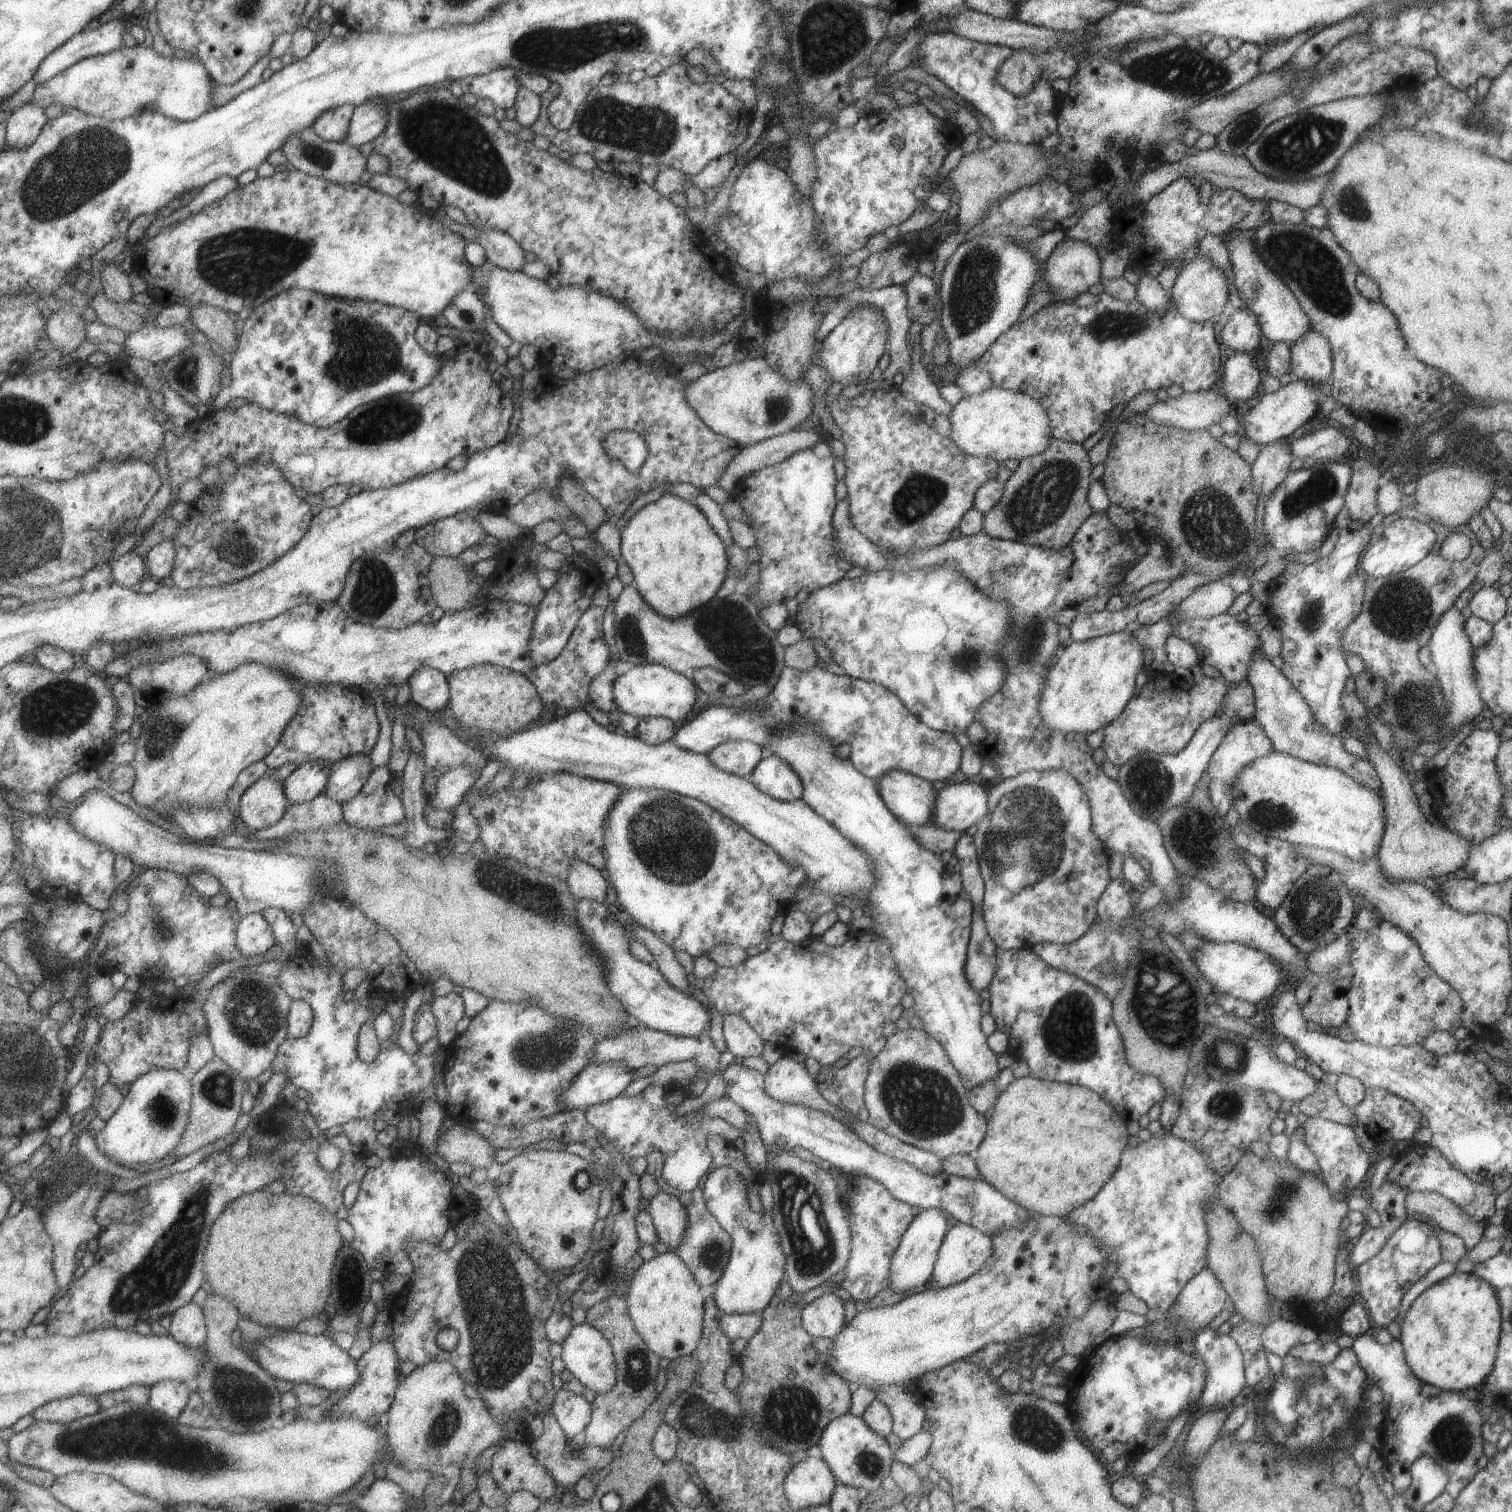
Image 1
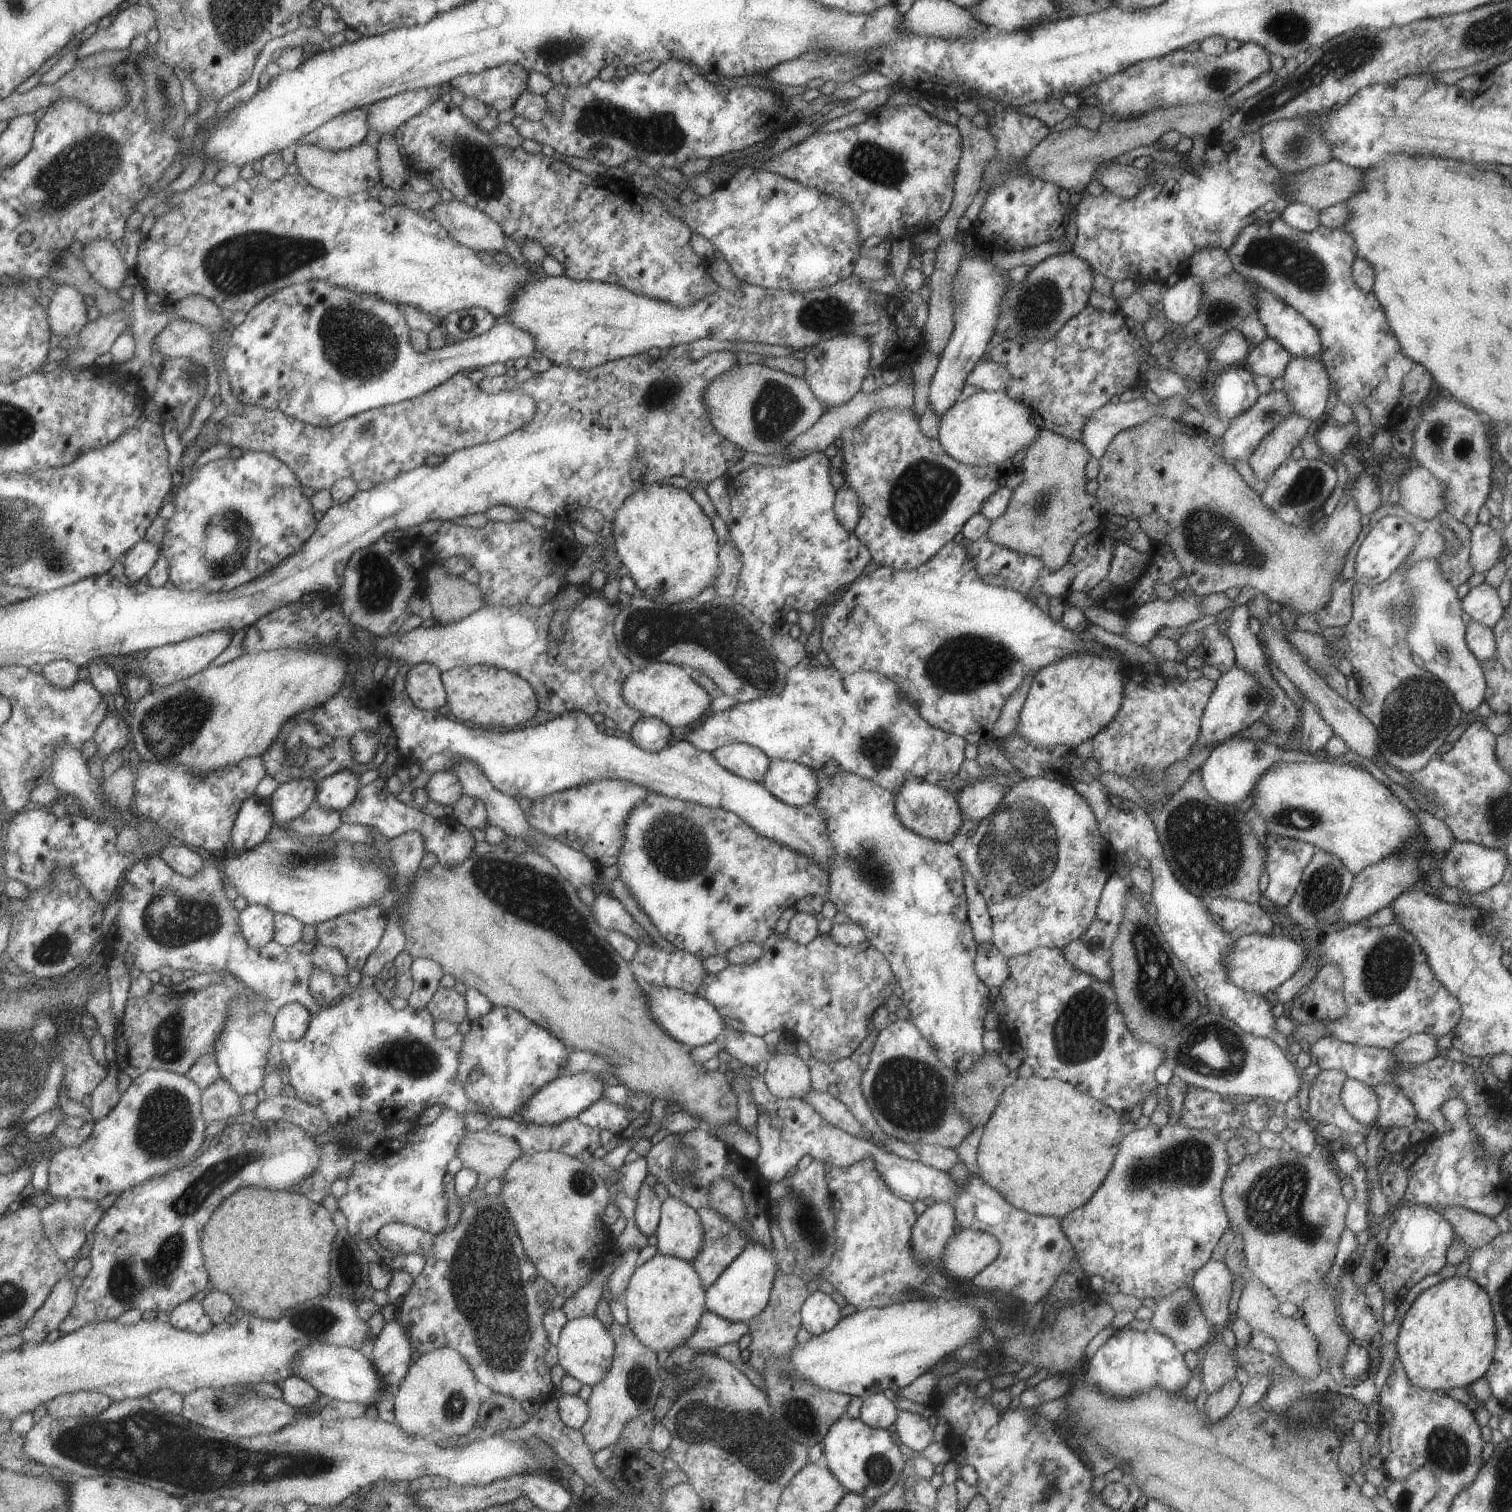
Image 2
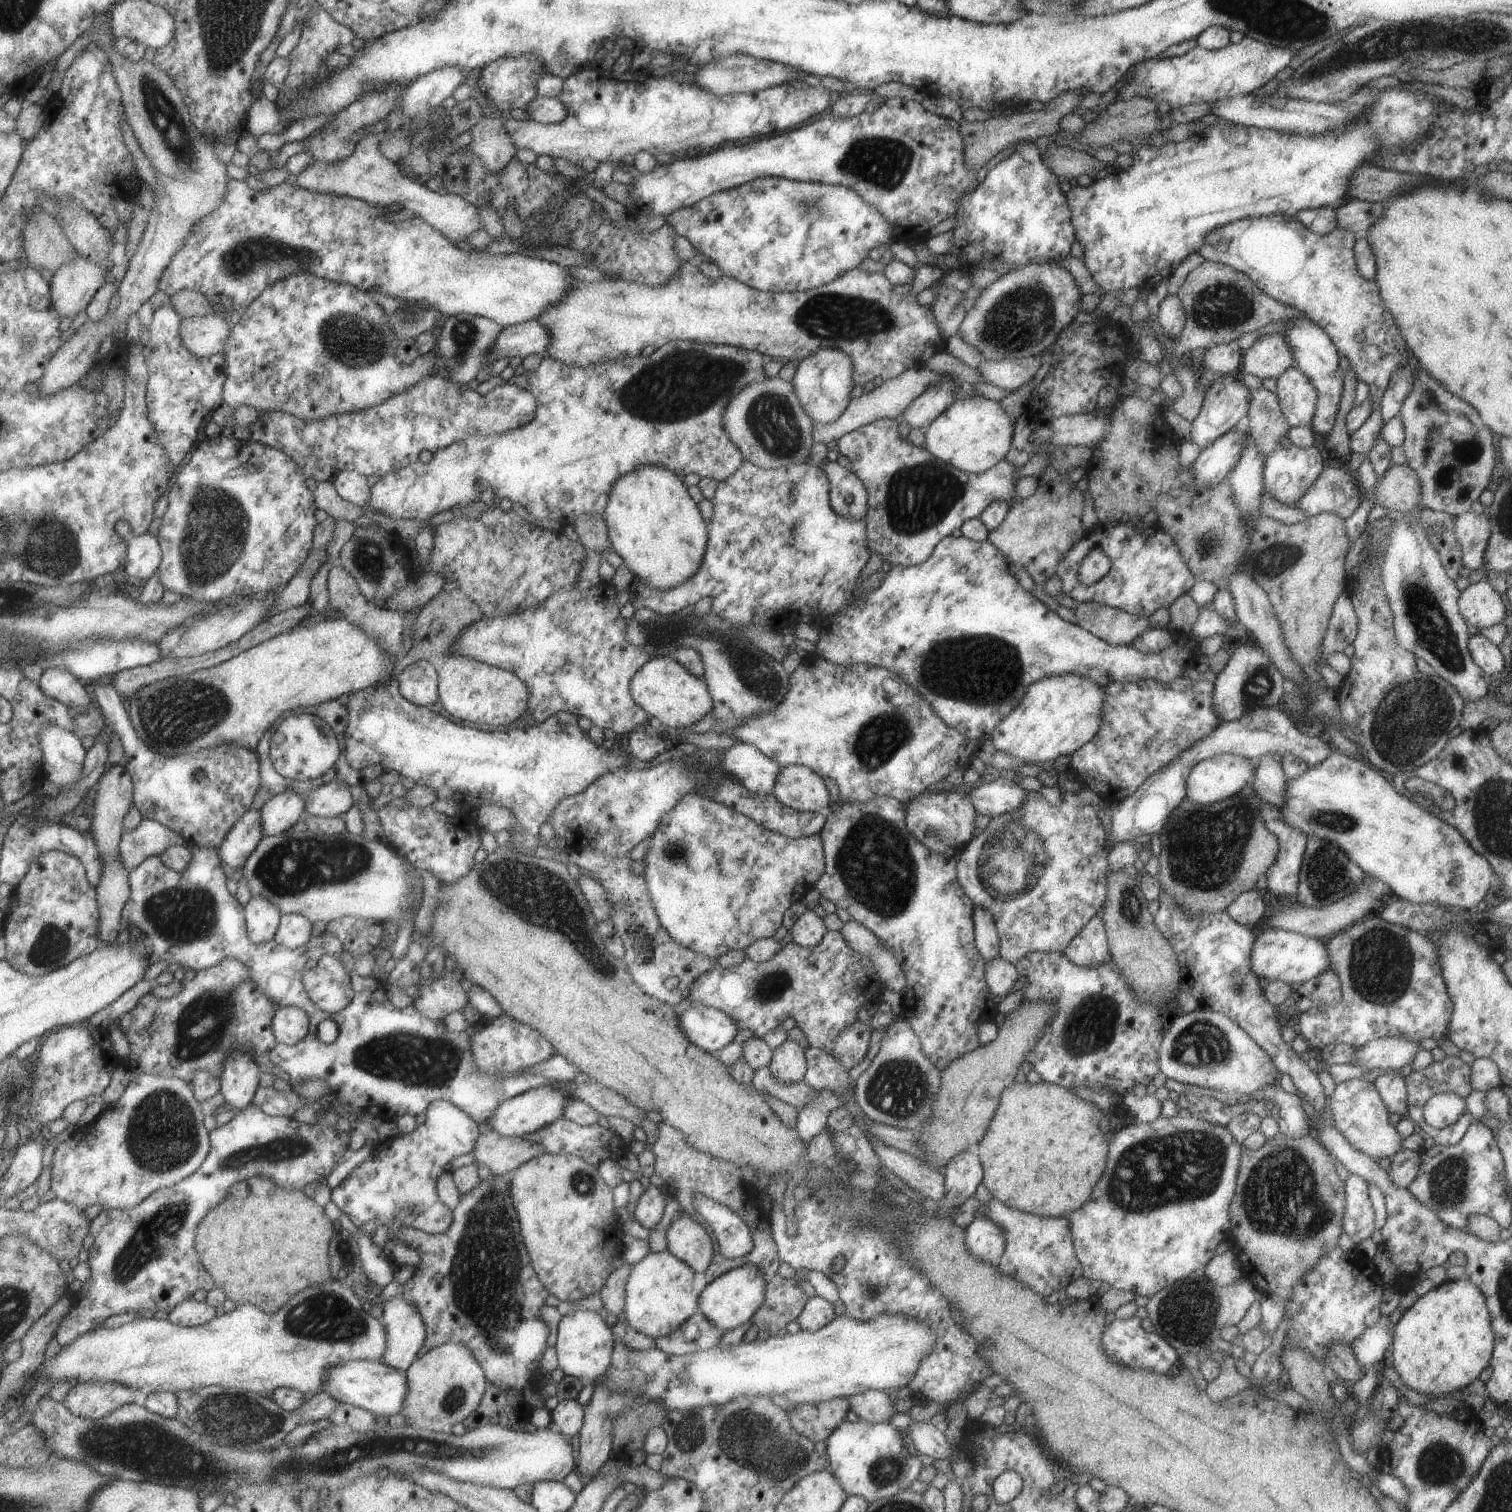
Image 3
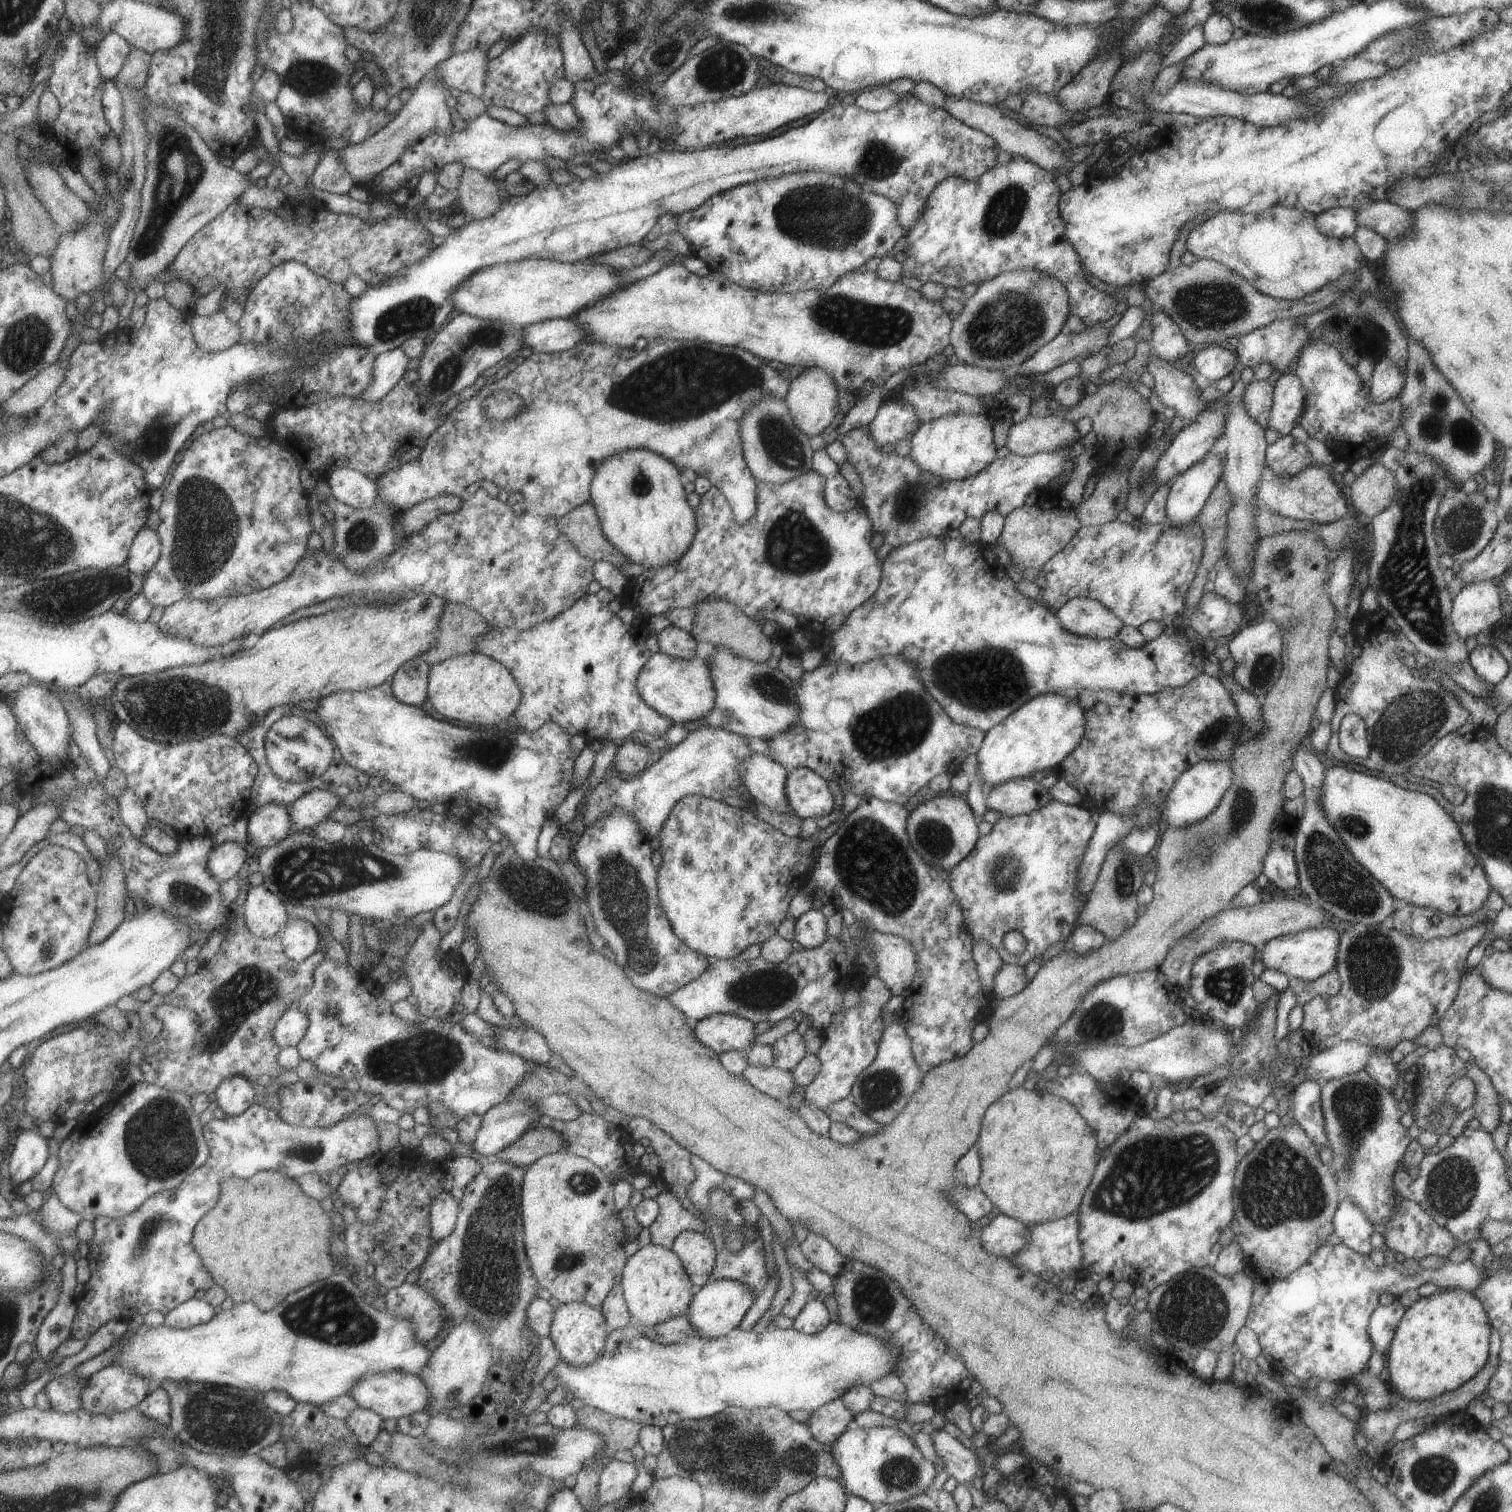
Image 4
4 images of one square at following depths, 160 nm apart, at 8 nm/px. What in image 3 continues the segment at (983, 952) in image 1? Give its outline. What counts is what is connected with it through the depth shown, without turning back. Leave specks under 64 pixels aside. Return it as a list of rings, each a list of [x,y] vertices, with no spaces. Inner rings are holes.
[[[997,955],[984,964],[984,979],[995,998],[1001,1000],[1019,978],[1013,964]]]

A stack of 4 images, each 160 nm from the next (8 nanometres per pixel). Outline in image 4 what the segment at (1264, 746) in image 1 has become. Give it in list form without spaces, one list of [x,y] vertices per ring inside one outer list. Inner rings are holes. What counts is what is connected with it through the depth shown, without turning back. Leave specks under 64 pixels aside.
[[[1197,762],[1195,766],[1185,770],[1169,790],[1162,811],[1163,827],[1185,828],[1189,824],[1195,824],[1197,820],[1203,820],[1213,808],[1217,808],[1229,784],[1231,770],[1228,762]]]

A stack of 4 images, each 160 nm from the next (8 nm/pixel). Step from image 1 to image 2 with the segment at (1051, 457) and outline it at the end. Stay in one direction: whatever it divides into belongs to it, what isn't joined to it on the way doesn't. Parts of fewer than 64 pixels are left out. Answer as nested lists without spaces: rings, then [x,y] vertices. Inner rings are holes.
[[[1039,430],[1035,442],[1029,444],[1027,454],[1018,467],[1023,473],[1023,481],[1013,489],[1007,510],[999,518],[990,521],[986,537],[991,544],[1009,548],[1017,554],[1035,556],[1049,572],[1062,568],[1067,563],[1075,542],[1083,534],[1087,535],[1087,532],[1098,528],[1104,520],[1104,514],[1100,512],[1095,496],[1087,494],[1084,488],[1088,480],[1083,468],[1089,457],[1085,446],[1079,441],[1068,440],[1049,430]]]

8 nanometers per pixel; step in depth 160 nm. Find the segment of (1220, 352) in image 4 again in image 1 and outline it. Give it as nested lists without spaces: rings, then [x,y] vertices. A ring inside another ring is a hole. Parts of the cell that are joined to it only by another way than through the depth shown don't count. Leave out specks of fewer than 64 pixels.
[[[1247,307],[1229,309],[1218,340],[1225,349],[1231,352],[1257,353],[1262,340],[1262,332],[1256,316]]]

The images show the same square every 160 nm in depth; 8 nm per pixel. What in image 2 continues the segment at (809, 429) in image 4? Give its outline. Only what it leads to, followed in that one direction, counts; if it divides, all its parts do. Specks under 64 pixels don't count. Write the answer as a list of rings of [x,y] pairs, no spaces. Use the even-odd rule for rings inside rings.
[[[835,336],[835,338],[819,342],[815,346],[812,345],[800,356],[805,366],[803,380],[805,380],[807,388],[819,400],[822,408],[828,411],[847,403],[847,400],[851,400],[851,396],[859,391],[867,373],[871,372],[869,344],[867,344],[867,340],[863,340],[859,336]]]

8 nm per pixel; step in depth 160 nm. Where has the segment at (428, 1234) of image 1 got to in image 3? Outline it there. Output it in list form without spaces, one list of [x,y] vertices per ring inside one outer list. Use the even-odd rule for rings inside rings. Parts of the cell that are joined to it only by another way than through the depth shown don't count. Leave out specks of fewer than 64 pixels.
[[[449,1101],[432,1102],[427,1109],[426,1116],[425,1122],[412,1133],[402,1134],[397,1138],[377,1144],[368,1159],[355,1167],[340,1185],[332,1190],[332,1201],[339,1205],[339,1208],[349,1216],[359,1230],[370,1235],[374,1243],[380,1246],[391,1257],[391,1260],[396,1262],[397,1266],[413,1266],[415,1270],[423,1264],[418,1250],[392,1238],[396,1238],[396,1232],[402,1225],[421,1229],[431,1234],[444,1233],[450,1227],[451,1209],[447,1208],[437,1196],[436,1178],[446,1171],[446,1164],[451,1159],[471,1153],[479,1135],[477,1133],[478,1124],[474,1119]]]

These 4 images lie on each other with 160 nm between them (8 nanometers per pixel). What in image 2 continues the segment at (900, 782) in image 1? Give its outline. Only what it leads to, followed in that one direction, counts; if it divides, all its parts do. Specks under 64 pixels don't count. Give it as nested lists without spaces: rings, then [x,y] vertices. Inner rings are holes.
[[[911,780],[897,788],[895,796],[895,811],[904,828],[915,832],[918,836],[929,838],[941,843],[950,843],[959,832],[963,816],[959,810],[959,804],[955,796],[947,790],[938,788],[935,784],[923,782],[923,780]]]

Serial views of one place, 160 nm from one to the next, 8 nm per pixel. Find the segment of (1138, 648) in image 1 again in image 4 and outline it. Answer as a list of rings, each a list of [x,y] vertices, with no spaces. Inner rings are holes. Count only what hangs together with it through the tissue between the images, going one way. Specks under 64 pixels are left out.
[[[1041,694],[1009,714],[985,732],[985,737],[975,752],[977,770],[974,778],[982,780],[984,789],[1023,777],[1037,777],[1047,769],[1054,769],[1067,754],[1079,746],[1085,730],[1083,708],[1076,698],[1059,694]]]

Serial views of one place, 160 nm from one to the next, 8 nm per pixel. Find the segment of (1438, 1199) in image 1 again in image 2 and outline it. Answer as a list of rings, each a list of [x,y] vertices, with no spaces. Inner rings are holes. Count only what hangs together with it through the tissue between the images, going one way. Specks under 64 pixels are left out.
[[[1449,1206],[1445,1210],[1432,1208],[1432,1210],[1444,1216],[1445,1220],[1451,1224],[1456,1239],[1460,1239],[1469,1248],[1486,1246],[1500,1234],[1499,1228],[1489,1216],[1459,1206]]]

